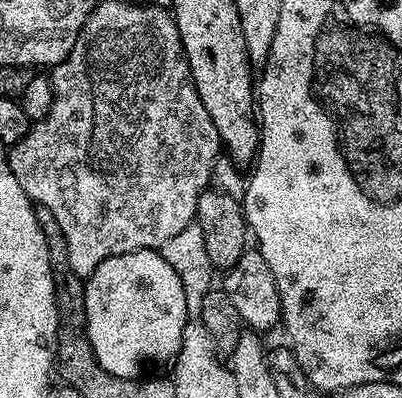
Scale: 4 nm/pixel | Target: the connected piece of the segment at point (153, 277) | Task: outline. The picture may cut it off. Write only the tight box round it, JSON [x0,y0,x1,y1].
[84,249,191,378]

